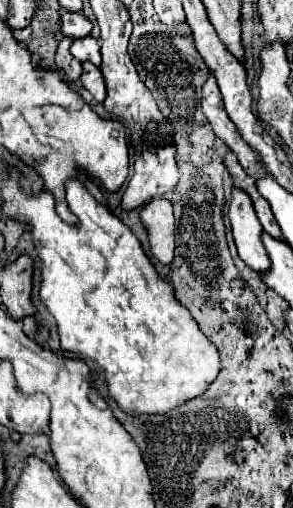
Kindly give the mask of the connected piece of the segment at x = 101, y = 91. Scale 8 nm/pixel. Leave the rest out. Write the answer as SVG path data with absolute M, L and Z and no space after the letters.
M83 62L83 74L81 74L81 82L83 86L93 94L93 98L97 102L105 100L105 80L101 76L101 70L91 64L91 62Z

